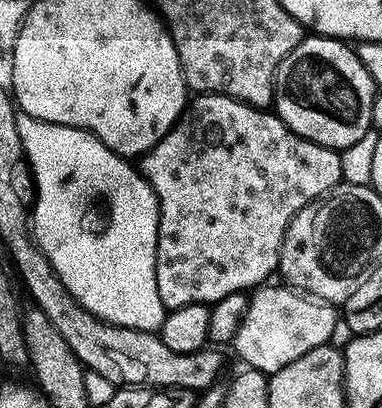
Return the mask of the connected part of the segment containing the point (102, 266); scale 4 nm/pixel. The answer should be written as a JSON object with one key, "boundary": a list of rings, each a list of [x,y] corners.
{"boundary":[[[18,116],[17,126],[21,136],[21,145],[25,148],[27,165],[33,168],[33,177],[37,180],[37,213],[32,214],[31,224],[35,230],[35,236],[41,250],[45,252],[48,261],[56,262],[61,253],[61,262],[56,262],[57,276],[63,284],[69,288],[69,294],[89,313],[94,313],[101,321],[108,321],[111,325],[118,325],[124,329],[138,329],[144,333],[157,333],[165,324],[167,310],[163,299],[159,299],[159,283],[157,282],[157,244],[159,243],[159,223],[161,222],[161,207],[157,204],[157,196],[148,181],[141,176],[136,168],[133,169],[128,160],[120,157],[115,151],[108,149],[106,145],[94,137],[92,133],[86,133],[84,129],[72,129],[62,125],[52,125],[36,121],[30,117]]]}

